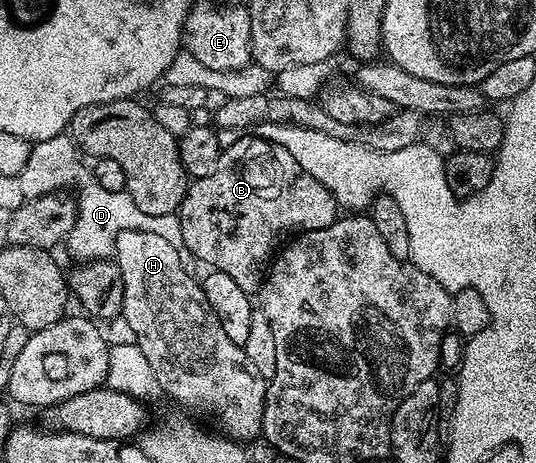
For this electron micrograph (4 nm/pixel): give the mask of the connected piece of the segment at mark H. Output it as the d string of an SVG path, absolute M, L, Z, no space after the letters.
M130 229L116 239L114 262L124 282L122 319L128 322L129 329L136 334L133 335L134 341L142 349L146 361L150 361L150 369L154 369L154 377L158 377L161 392L177 399L184 407L208 410L221 427L219 430L233 441L245 441L255 435L257 438L261 434L266 380L258 373L258 369L254 369L243 346L226 337L222 321L218 321L206 301L203 286L195 279L197 276L182 265L178 249L174 249L166 237L158 237L158 233Z

